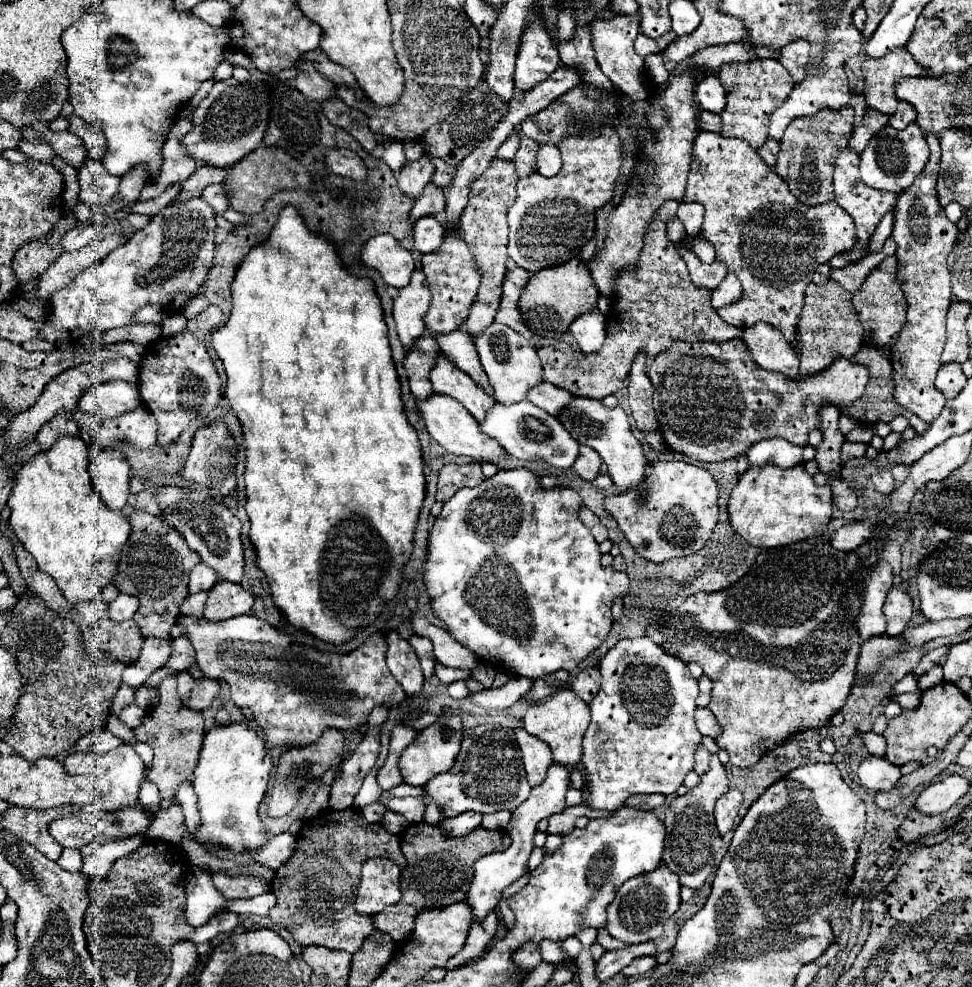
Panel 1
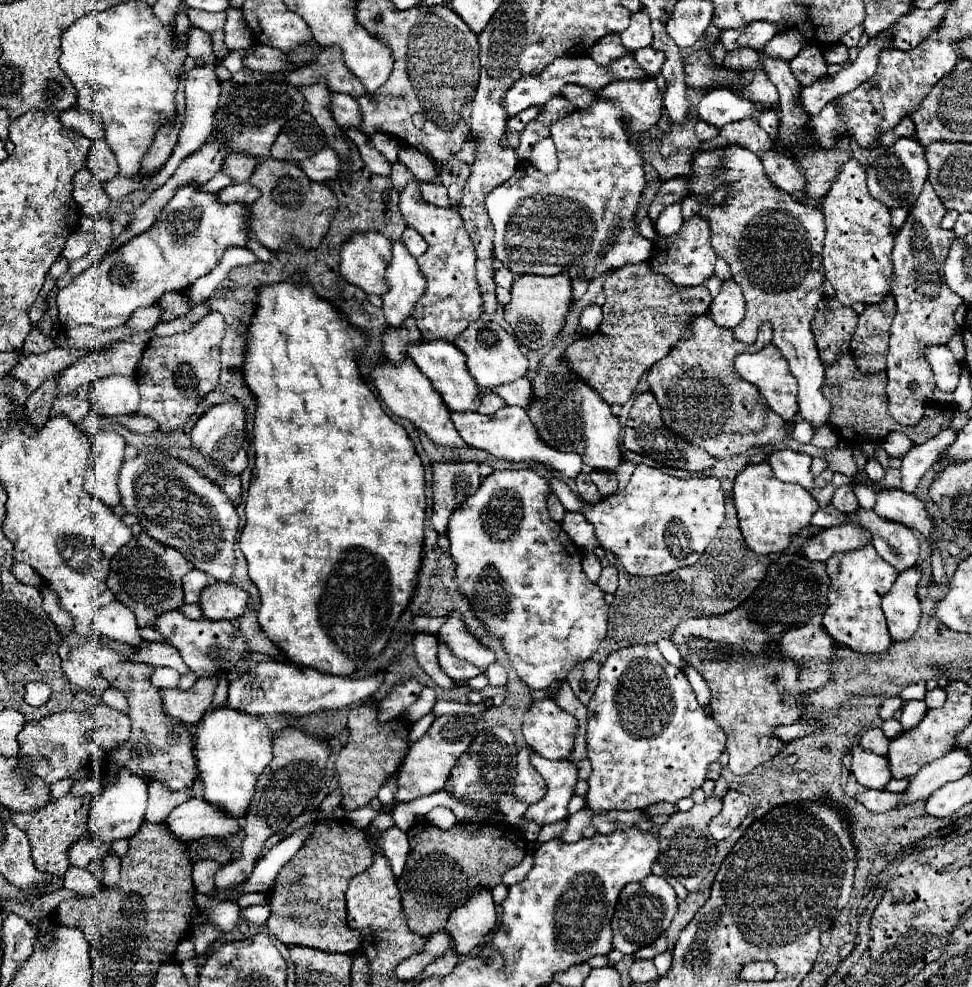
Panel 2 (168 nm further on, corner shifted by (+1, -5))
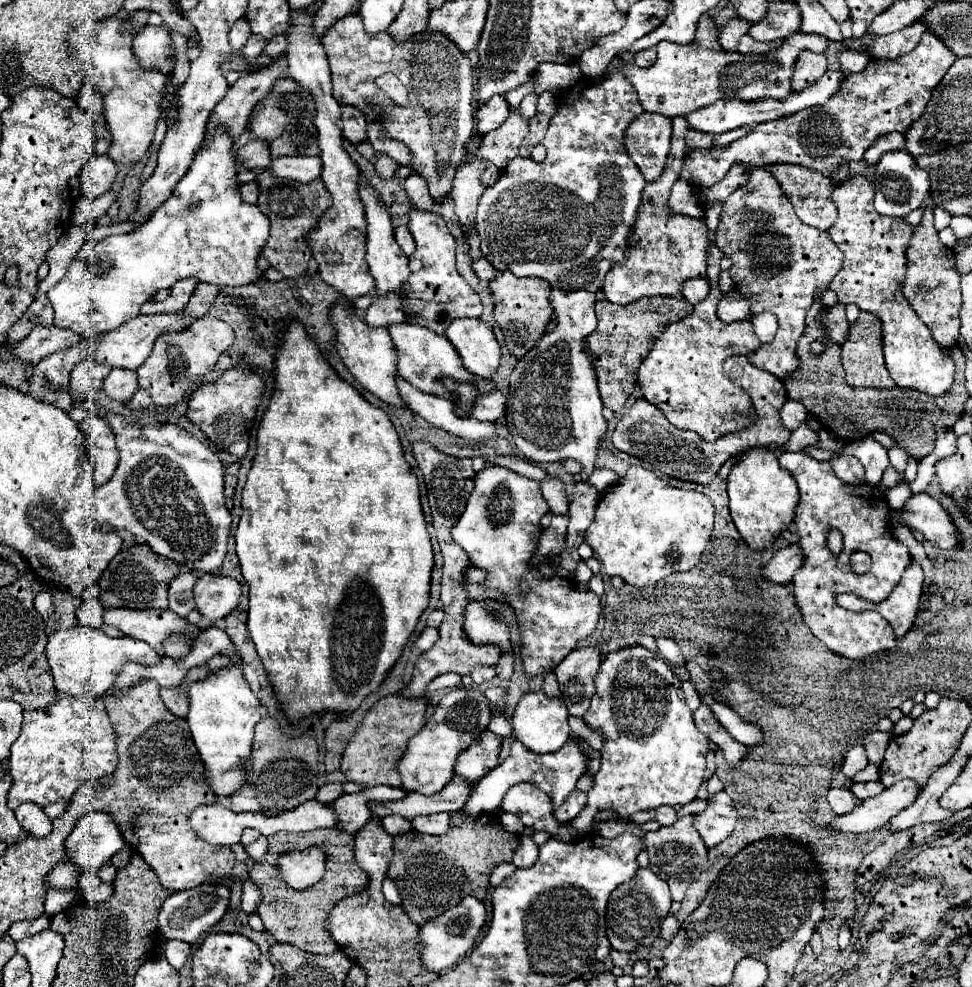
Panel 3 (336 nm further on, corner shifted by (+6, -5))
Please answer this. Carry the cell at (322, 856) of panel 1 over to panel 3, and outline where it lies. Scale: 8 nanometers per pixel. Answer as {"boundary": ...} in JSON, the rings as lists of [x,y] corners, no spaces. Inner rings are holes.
{"boundary":[[[318,829],[310,833],[278,833],[268,839],[268,857],[264,859],[264,863],[248,857],[246,867],[248,877],[258,885],[262,893],[262,901],[256,913],[262,917],[266,931],[272,935],[276,943],[290,943],[310,953],[334,953],[338,949],[338,945],[326,931],[328,911],[346,895],[360,893],[368,883],[368,875],[358,867],[354,859],[354,837],[350,833],[340,829]],[[310,845],[320,845],[326,851],[326,877],[322,877],[320,883],[306,891],[294,891],[278,877],[276,861],[286,849],[304,849]]]}

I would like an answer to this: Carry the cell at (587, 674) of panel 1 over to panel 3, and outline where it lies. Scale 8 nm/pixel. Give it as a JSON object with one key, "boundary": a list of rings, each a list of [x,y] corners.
{"boundary":[[[578,647],[566,655],[554,669],[562,693],[562,703],[574,717],[584,717],[594,695],[594,677],[600,667],[596,647]]]}

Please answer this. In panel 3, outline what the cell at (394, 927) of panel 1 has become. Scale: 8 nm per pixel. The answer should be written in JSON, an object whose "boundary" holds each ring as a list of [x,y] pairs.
{"boundary":[[[462,812],[451,813],[450,829],[444,835],[424,835],[418,831],[408,831],[404,835],[394,837],[394,855],[390,861],[390,867],[386,871],[386,877],[394,881],[396,889],[400,889],[402,901],[404,901],[404,911],[408,917],[422,927],[426,921],[438,917],[440,913],[448,911],[450,907],[456,907],[466,895],[472,895],[480,901],[484,901],[488,893],[488,879],[492,869],[498,863],[512,861],[512,853],[516,851],[520,837],[506,831],[502,823],[498,821],[500,817],[496,813],[483,814],[476,821],[470,820]]]}

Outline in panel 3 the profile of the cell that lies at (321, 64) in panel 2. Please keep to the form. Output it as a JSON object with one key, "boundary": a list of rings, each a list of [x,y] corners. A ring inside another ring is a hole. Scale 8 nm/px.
{"boundary":[[[346,15],[338,23],[330,25],[322,35],[322,45],[332,71],[334,99],[338,103],[354,105],[366,113],[372,109],[372,105],[382,107],[384,129],[392,139],[406,143],[412,155],[410,167],[426,179],[432,199],[442,203],[452,191],[454,171],[458,163],[462,163],[464,145],[474,133],[474,69],[468,55],[442,33],[436,35],[426,31],[400,47],[388,33],[368,35],[358,15]],[[384,73],[394,73],[404,83],[408,89],[406,105],[392,103],[378,87],[372,87],[374,79]]]}

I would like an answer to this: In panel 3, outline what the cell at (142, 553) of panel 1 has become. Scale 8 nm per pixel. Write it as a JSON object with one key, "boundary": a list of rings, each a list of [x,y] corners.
{"boundary":[[[134,545],[120,551],[108,569],[102,573],[100,601],[104,607],[130,607],[130,609],[168,609],[168,583],[180,573],[178,563],[154,555],[146,545]]]}

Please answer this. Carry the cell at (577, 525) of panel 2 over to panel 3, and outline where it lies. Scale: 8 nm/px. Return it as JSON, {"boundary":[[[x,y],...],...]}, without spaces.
{"boundary":[[[546,477],[540,483],[540,491],[542,491],[546,503],[550,505],[550,511],[554,511],[558,515],[566,515],[566,511],[568,511],[568,499],[566,499],[566,493],[564,493],[564,483],[560,479]]]}

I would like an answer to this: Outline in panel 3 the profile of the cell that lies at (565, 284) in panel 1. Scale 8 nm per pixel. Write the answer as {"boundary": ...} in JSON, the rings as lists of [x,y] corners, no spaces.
{"boundary":[[[502,271],[490,283],[490,291],[494,297],[494,319],[504,333],[504,341],[508,351],[522,359],[534,343],[544,335],[546,325],[552,317],[552,307],[548,301],[550,285],[538,277],[516,277],[512,271]]]}

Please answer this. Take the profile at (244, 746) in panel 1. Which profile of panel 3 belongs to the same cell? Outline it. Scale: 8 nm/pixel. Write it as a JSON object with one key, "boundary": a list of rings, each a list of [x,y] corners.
{"boundary":[[[222,667],[210,671],[206,679],[196,681],[188,687],[190,711],[188,725],[192,739],[200,751],[200,757],[206,767],[208,783],[216,795],[232,795],[242,787],[244,763],[252,749],[254,727],[260,721],[260,701],[252,693],[248,681],[238,667]]]}

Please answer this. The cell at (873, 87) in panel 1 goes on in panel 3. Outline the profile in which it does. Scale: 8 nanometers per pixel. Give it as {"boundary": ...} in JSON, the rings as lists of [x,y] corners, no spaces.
{"boundary":[[[926,31],[914,51],[896,59],[872,59],[862,73],[846,75],[838,93],[822,107],[808,107],[794,115],[760,123],[752,133],[724,149],[692,151],[684,159],[679,178],[712,187],[724,179],[734,163],[750,163],[762,169],[774,163],[796,163],[832,175],[842,163],[860,161],[874,139],[894,131],[906,133],[924,113],[934,87],[954,61],[954,53],[936,35]]]}

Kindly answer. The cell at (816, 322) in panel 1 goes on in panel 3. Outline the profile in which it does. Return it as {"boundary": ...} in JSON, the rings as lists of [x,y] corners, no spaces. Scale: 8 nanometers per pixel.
{"boundary":[[[836,303],[834,307],[828,307],[822,311],[820,315],[820,321],[824,323],[824,327],[828,329],[828,337],[836,343],[844,343],[846,337],[848,337],[848,329],[850,329],[850,323],[846,321],[846,315],[844,315],[844,305],[842,303]]]}

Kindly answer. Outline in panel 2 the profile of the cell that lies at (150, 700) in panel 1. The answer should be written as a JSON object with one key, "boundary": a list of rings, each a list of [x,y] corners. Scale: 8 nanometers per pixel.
{"boundary":[[[201,677],[197,683],[187,689],[161,689],[163,709],[177,721],[187,725],[197,725],[199,719],[211,709],[211,699],[217,687],[217,677]]]}

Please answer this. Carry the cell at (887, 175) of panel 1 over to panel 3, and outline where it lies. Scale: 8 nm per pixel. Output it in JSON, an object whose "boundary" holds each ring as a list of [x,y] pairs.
{"boundary":[[[892,151],[886,153],[880,163],[876,165],[876,175],[874,175],[874,207],[880,215],[890,215],[890,217],[904,217],[910,211],[922,207],[924,199],[930,193],[930,179],[928,173],[922,171],[914,157],[910,157],[906,151]]]}

